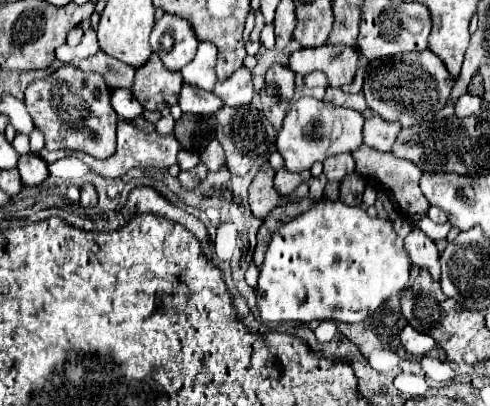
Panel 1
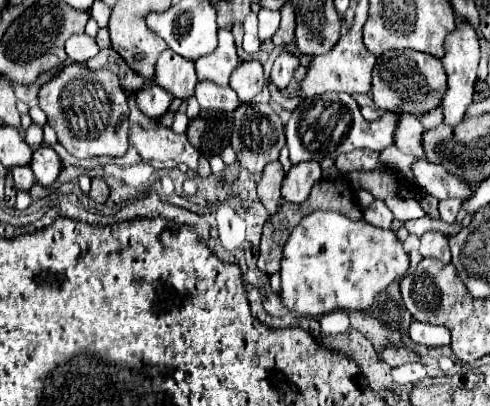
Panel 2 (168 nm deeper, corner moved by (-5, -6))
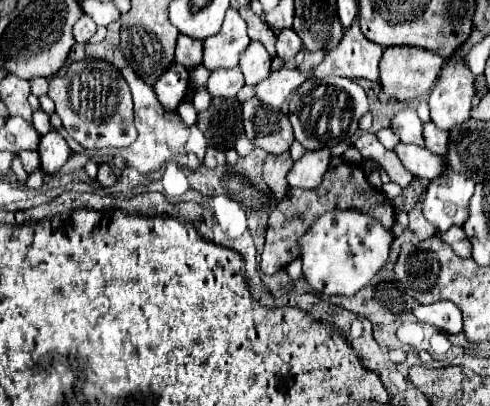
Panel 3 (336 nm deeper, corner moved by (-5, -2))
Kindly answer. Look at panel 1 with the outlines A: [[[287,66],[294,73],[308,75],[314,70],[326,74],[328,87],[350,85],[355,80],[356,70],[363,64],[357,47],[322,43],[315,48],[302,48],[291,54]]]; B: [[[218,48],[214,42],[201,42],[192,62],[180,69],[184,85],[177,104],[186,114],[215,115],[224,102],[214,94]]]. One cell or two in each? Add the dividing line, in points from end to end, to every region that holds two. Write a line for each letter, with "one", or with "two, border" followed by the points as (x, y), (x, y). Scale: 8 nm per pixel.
A: one
B: two, border (184, 83), (198, 87), (212, 91)

